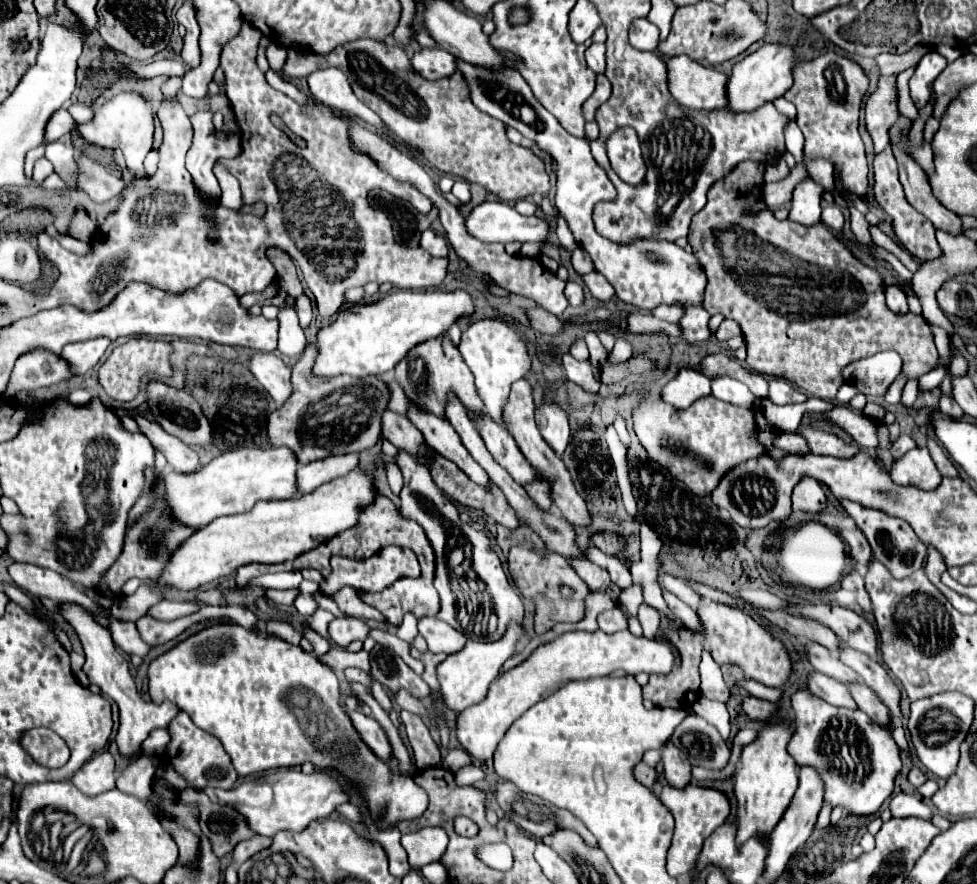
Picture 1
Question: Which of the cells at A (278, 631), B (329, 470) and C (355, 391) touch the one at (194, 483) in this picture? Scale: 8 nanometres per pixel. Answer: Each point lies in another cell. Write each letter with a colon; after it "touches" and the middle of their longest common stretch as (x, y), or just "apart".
A: apart
B: touches (297, 480)
C: touches (289, 448)

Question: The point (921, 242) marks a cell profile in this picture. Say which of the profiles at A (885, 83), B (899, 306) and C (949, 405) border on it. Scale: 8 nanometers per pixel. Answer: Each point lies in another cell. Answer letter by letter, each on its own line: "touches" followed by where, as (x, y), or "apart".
A: touches (882, 150)
B: apart
C: apart

